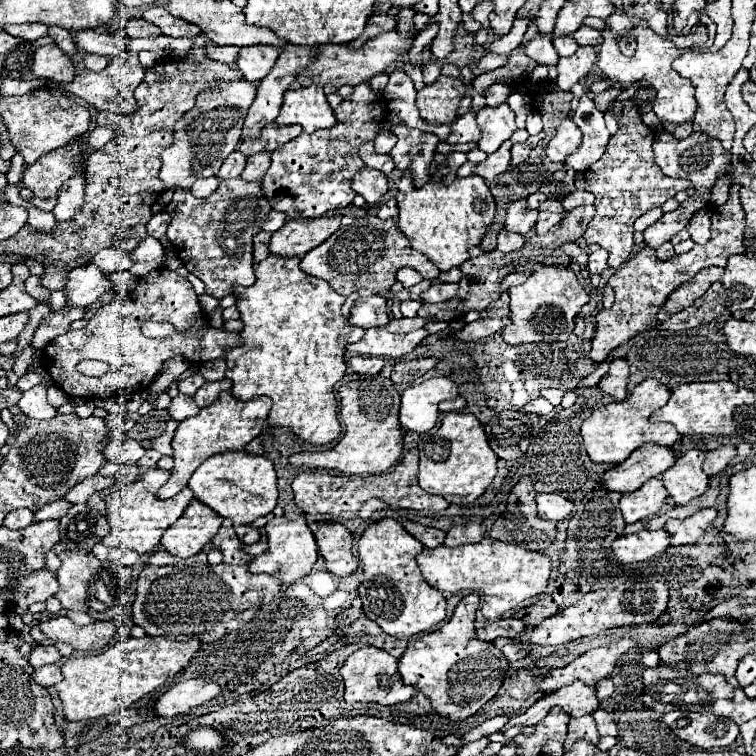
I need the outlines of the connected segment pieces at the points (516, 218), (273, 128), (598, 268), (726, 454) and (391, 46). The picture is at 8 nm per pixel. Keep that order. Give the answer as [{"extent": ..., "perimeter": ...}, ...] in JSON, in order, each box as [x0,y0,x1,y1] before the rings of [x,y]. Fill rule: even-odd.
[{"extent":[505,200,537,236],"perimeter":[[[525,200],[513,202],[507,208],[507,218],[505,218],[505,230],[517,232],[521,236],[527,236],[527,232],[535,226],[537,222],[537,212],[527,212],[525,210]]]},{"extent":[239,124,301,156],"perimeter":[[[269,124],[261,130],[259,136],[253,136],[253,138],[245,138],[241,144],[239,144],[239,152],[243,152],[245,156],[251,156],[255,152],[261,152],[261,150],[267,150],[267,152],[273,152],[277,150],[279,146],[283,146],[285,142],[297,138],[301,134],[301,126],[279,126],[279,124]]]},{"extent":[587,250,607,274],"perimeter":[[[597,250],[597,252],[591,252],[589,254],[589,264],[587,264],[587,270],[591,274],[601,274],[605,268],[607,268],[607,250]]]},{"extent":[703,446,737,476],"perimeter":[[[721,446],[717,450],[709,450],[707,452],[707,458],[703,462],[703,472],[707,476],[713,476],[713,474],[721,472],[735,456],[737,456],[735,446]]]},{"extent":[297,28,417,94],"perimeter":[[[411,28],[409,32],[385,32],[379,34],[377,38],[371,38],[361,50],[349,50],[347,46],[339,46],[339,44],[329,44],[329,46],[319,46],[319,58],[309,64],[301,76],[297,78],[301,82],[301,86],[311,86],[317,84],[325,90],[325,94],[335,94],[343,84],[351,84],[357,86],[361,82],[369,82],[371,78],[379,76],[379,74],[387,74],[387,66],[393,62],[399,62],[399,56],[409,54],[413,42],[417,36],[417,28]]]}]

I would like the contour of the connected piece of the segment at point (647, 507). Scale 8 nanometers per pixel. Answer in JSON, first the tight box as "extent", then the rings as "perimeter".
{"extent":[621,478,667,524],"perimeter":[[[659,478],[647,480],[639,490],[623,494],[621,512],[627,524],[655,516],[665,506],[667,490]]]}

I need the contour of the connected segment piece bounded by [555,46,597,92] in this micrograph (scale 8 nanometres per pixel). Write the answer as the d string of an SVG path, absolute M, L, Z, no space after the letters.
M589 46L579 48L569 58L559 58L559 62L557 62L559 76L555 80L557 86L563 92L569 92L575 82L579 82L581 78L585 78L593 70L595 62L597 62L597 52L595 52L595 48L589 48Z

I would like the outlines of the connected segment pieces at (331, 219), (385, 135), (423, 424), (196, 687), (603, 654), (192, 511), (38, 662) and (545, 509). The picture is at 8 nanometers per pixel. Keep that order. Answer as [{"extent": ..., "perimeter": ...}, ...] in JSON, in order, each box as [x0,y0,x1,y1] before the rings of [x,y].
[{"extent":[269,214,341,258],"perimeter":[[[341,214],[323,216],[307,222],[287,220],[283,228],[279,228],[269,242],[269,250],[279,256],[297,256],[303,258],[309,250],[323,244],[333,232],[341,226]]]},{"extent":[375,132,397,154],"perimeter":[[[381,132],[381,134],[377,134],[377,138],[375,138],[375,150],[377,150],[379,154],[389,154],[395,144],[397,144],[397,136],[391,134],[391,132]]]},{"extent":[399,378,457,432],"perimeter":[[[431,378],[401,392],[399,424],[403,430],[427,432],[437,424],[437,404],[457,398],[457,386],[449,378]]]},{"extent":[155,680,221,716],"perimeter":[[[185,680],[167,690],[155,704],[159,716],[187,714],[195,706],[201,706],[221,694],[221,686],[209,680]]]},{"extent":[539,638,637,692],"perimeter":[[[617,638],[615,642],[611,642],[609,646],[599,646],[593,648],[585,654],[581,654],[579,658],[575,658],[571,664],[567,664],[565,668],[553,670],[539,686],[539,690],[543,692],[555,692],[557,688],[571,684],[575,678],[583,680],[589,686],[595,686],[597,680],[609,676],[617,664],[617,660],[637,644],[635,638]]]},{"extent":[161,498,223,558],"perimeter":[[[193,498],[179,520],[165,530],[161,546],[179,558],[195,556],[215,538],[221,522],[223,518],[215,510]]]},{"extent":[29,646,61,670],"perimeter":[[[37,646],[37,648],[33,648],[33,652],[29,656],[29,664],[35,670],[39,670],[45,664],[55,664],[59,658],[61,658],[61,654],[55,646]]]},{"extent":[537,494,573,522],"perimeter":[[[537,494],[537,516],[543,520],[559,522],[573,510],[573,502],[559,494]]]}]

